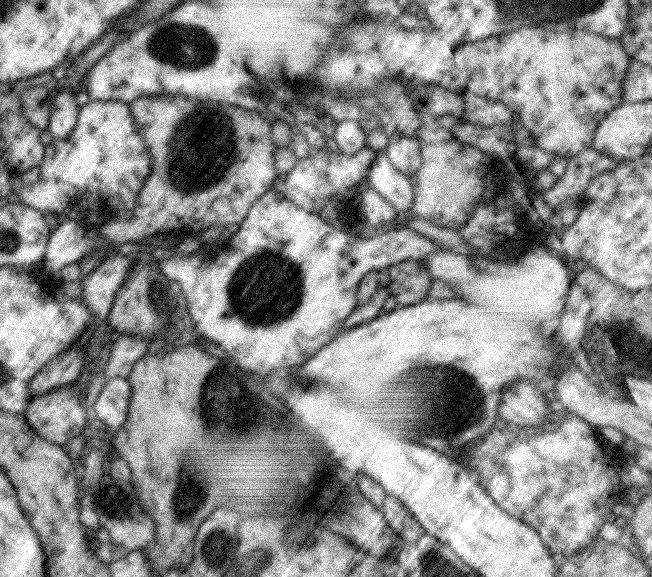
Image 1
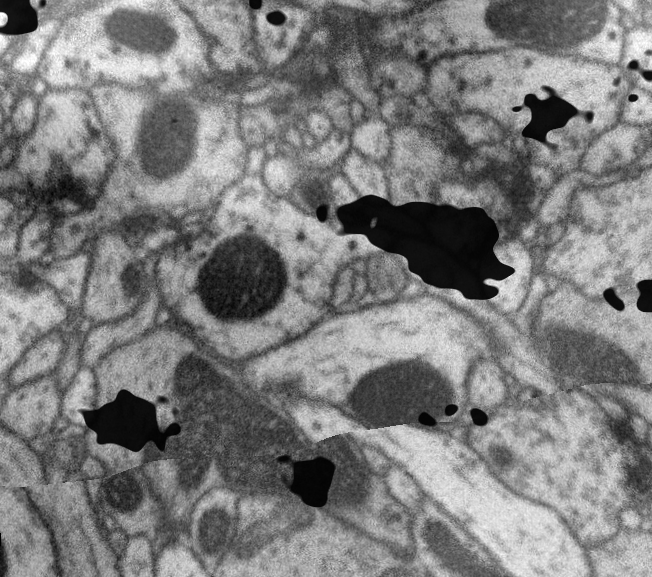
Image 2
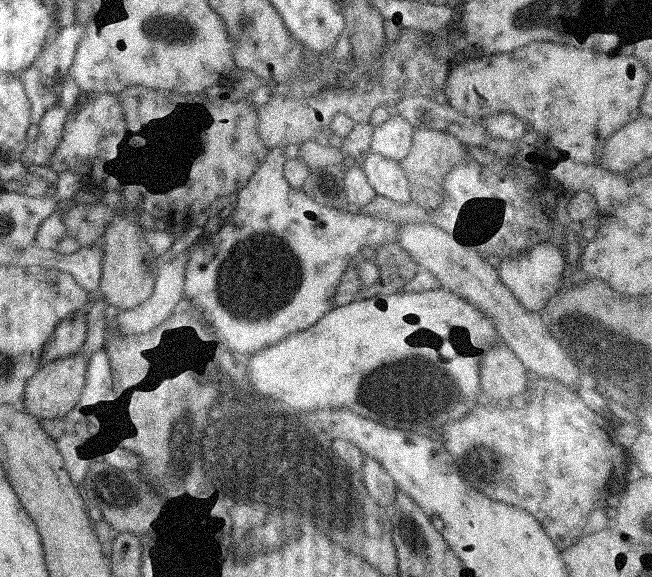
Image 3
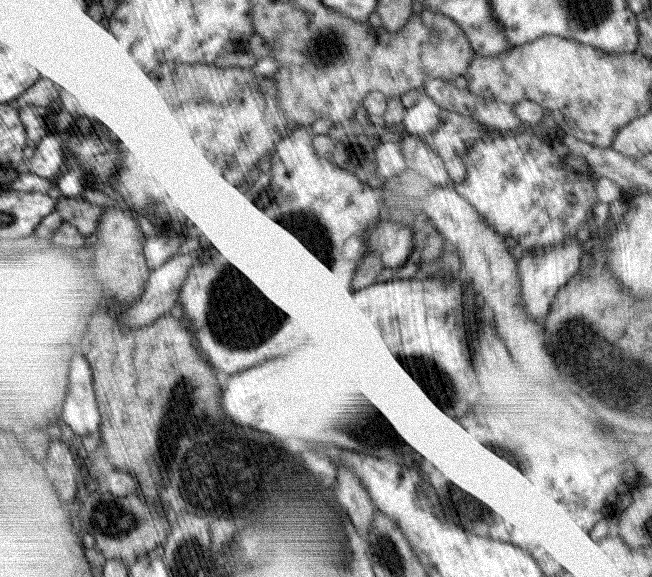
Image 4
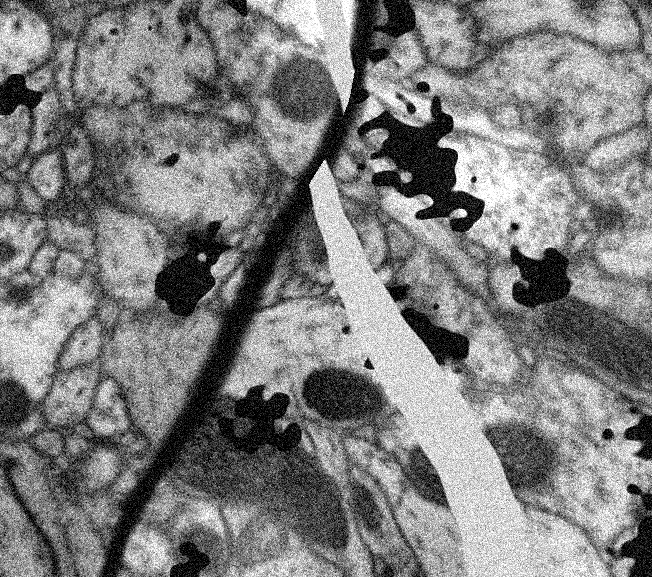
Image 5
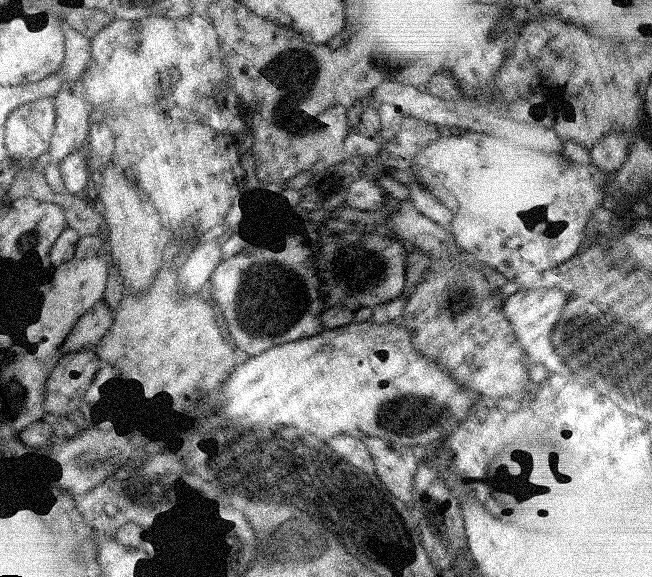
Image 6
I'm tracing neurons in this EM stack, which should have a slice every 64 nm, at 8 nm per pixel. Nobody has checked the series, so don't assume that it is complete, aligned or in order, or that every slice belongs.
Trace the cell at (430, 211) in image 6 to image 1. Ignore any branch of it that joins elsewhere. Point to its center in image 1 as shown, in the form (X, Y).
(383, 177)

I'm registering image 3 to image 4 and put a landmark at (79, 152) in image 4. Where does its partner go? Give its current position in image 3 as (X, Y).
(82, 139)

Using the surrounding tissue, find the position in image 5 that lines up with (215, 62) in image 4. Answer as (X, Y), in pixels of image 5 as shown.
(191, 105)

